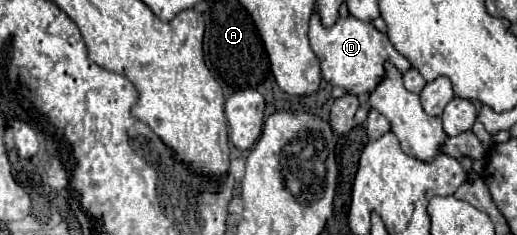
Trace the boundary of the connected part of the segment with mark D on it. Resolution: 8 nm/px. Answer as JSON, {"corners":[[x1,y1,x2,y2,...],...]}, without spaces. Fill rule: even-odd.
{"corners":[[311,17,311,27,309,27,309,41,315,51,315,55,321,61,321,75,327,83,333,87,341,87,353,95,365,95,371,93,375,87,367,85,367,81,381,81,385,77,385,63,391,63,399,69,399,73,405,73,411,69,409,61,395,51,387,35,379,33,371,23,359,21,355,17,339,19,333,27,323,27,319,23,319,17],[355,75,367,75,367,79,353,79]]}

